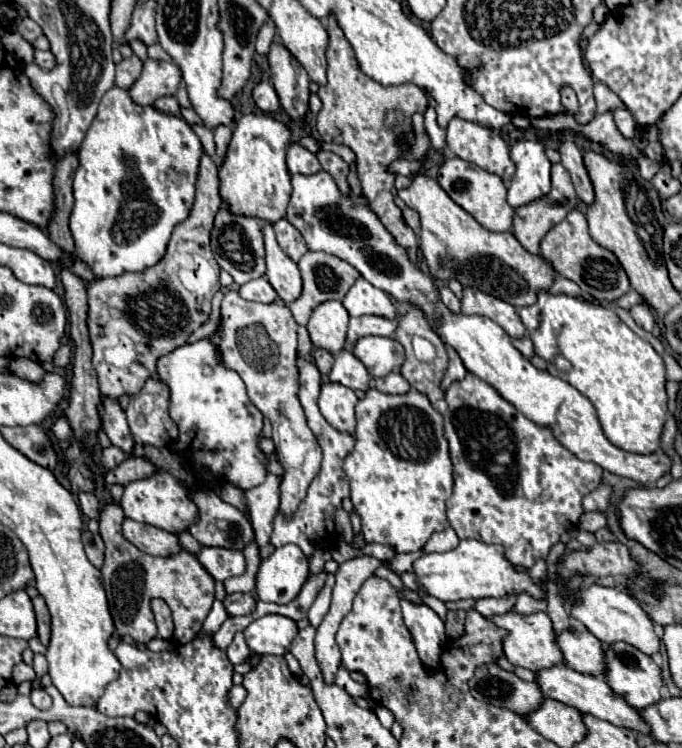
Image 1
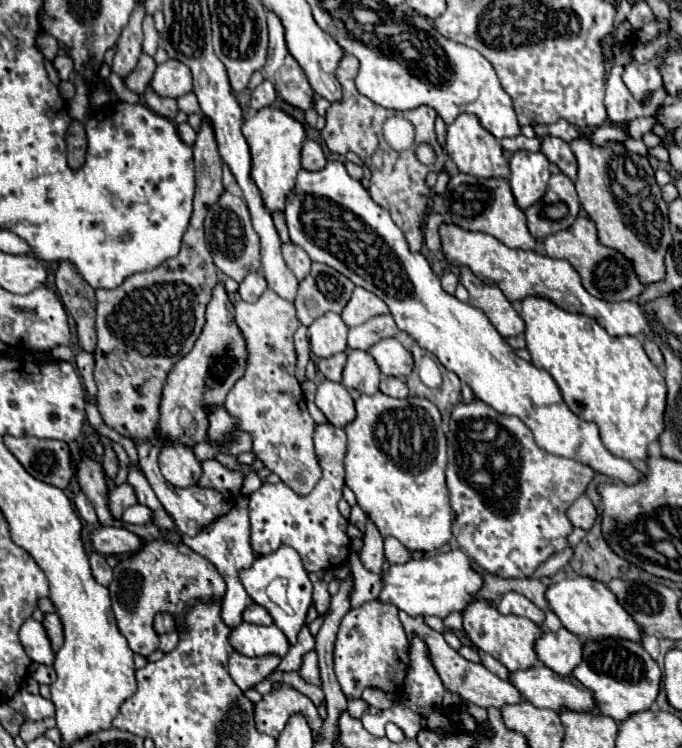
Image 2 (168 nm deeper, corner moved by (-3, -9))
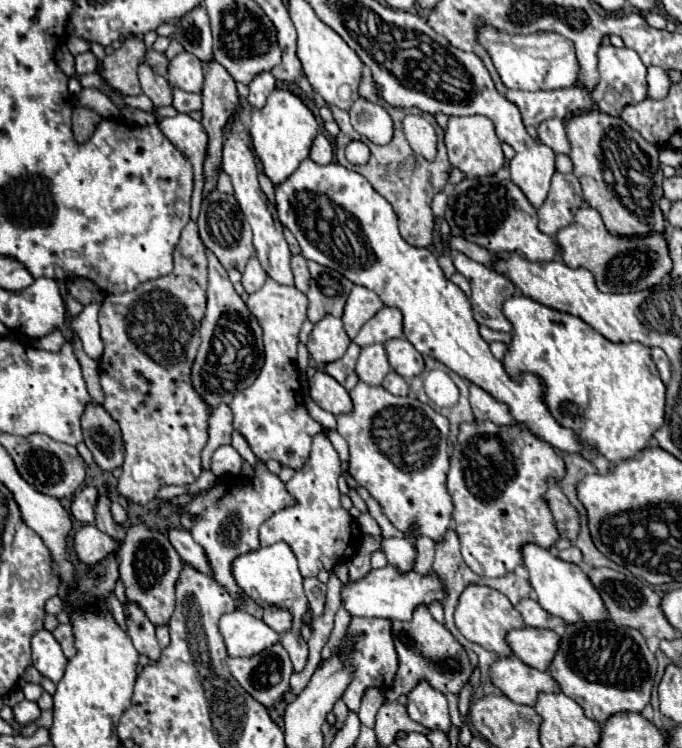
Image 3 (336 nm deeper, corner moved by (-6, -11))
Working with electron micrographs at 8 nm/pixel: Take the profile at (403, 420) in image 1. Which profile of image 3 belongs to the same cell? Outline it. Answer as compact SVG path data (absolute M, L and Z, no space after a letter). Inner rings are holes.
M363 380L349 392L353 400L353 410L349 414L337 416L337 432L349 444L349 474L357 480L359 486L367 488L371 496L383 506L385 516L389 522L407 532L411 524L419 524L417 534L429 536L435 542L443 538L443 532L451 526L451 496L445 488L447 470L449 470L449 456L447 456L447 436L449 436L449 422L445 416L435 412L429 404L419 402L413 394L411 396L393 396L383 386L369 386Z

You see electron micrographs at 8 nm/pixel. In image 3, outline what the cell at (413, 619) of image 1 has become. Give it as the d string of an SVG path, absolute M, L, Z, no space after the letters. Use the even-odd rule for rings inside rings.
M423 682L417 684L417 688L411 690L407 696L409 696L407 712L411 720L423 724L429 730L441 730L441 732L451 730L447 698L439 690L433 690L427 682Z

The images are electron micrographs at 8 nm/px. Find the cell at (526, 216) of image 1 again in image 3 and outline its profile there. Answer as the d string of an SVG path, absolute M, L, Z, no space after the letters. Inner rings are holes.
M555 172L551 180L551 190L545 204L537 210L539 230L555 236L557 230L571 224L577 208L581 206L581 184L573 174Z

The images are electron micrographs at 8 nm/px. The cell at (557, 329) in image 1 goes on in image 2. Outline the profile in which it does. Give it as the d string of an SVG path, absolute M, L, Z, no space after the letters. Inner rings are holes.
M528 296L522 300L520 312L526 324L526 348L532 356L532 364L546 370L564 394L564 402L574 414L584 420L592 420L600 428L604 446L618 458L624 460L648 460L648 444L658 440L664 432L664 408L666 408L666 382L658 368L646 356L638 336L610 336L596 318L566 312L548 298Z

